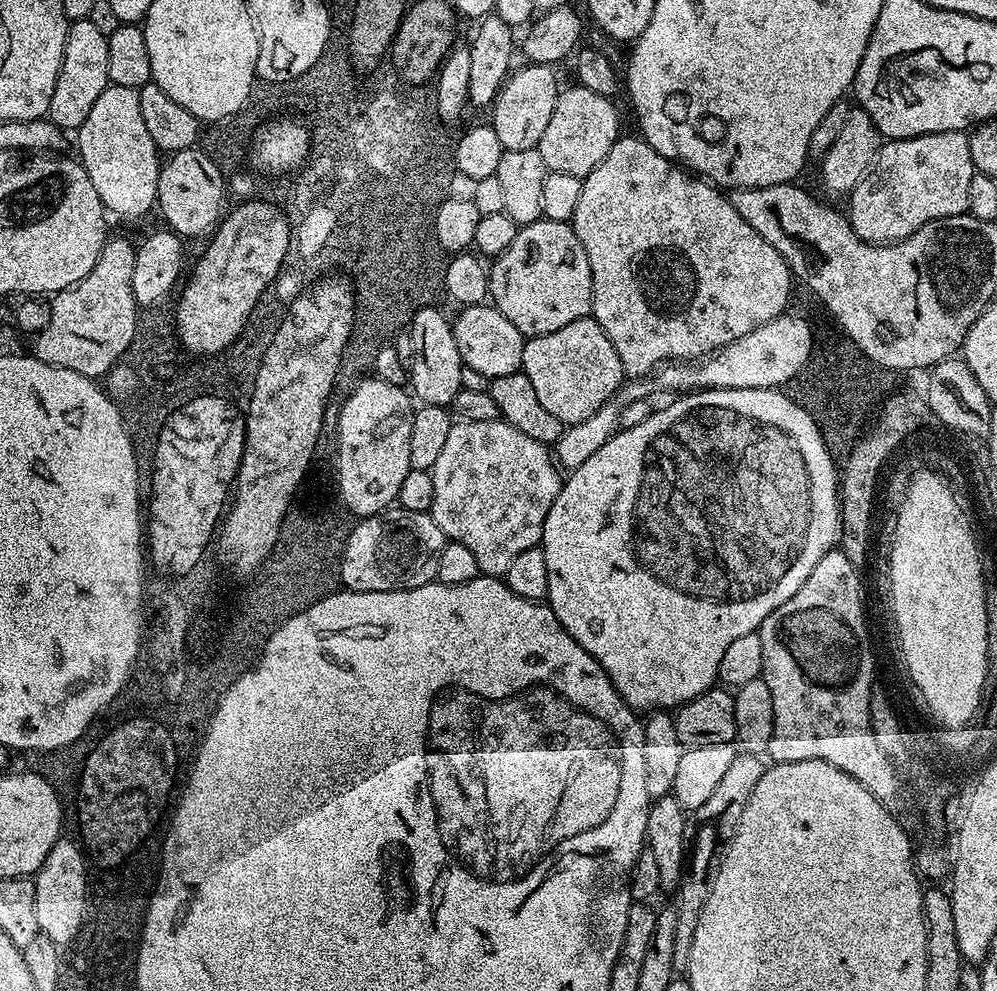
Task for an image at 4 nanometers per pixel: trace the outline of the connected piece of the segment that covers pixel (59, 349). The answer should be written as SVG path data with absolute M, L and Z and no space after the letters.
M109 239L94 270L78 283L51 297L50 322L35 333L34 355L50 366L74 370L84 377L101 378L113 357L131 348L138 331L134 298L134 258L137 245L128 240Z

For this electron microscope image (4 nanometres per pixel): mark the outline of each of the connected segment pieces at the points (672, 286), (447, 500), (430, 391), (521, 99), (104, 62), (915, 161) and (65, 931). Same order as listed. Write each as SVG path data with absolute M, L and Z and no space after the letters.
M621 135L610 146L610 154L590 170L590 174L582 179L582 195L578 198L578 206L571 218L572 229L578 234L578 242L582 242L582 250L586 250L592 275L592 310L591 319L602 326L606 338L618 350L618 358L622 358L624 375L628 378L644 378L644 375L655 373L657 369L669 362L687 362L711 356L733 344L738 338L750 334L758 326L770 322L781 315L788 304L788 295L792 292L794 277L788 263L770 246L767 235L760 232L747 220L744 212L734 210L731 199L717 185L695 175L689 174L683 167L677 166L662 154L658 154L639 135Z
M501 419L453 423L442 446L442 455L438 457L438 462L434 462L431 474L434 478L431 513L434 522L438 522L438 530L442 530L448 540L467 546L483 575L497 578L504 577L506 570L510 570L510 562L514 562L522 550L535 548L543 541L546 514L550 514L550 506L554 506L554 498L558 498L562 483L561 469L549 445L534 442L534 438L522 434L522 430L514 430L514 426Z
M429 306L418 310L410 325L412 334L412 362L410 365L410 392L420 404L451 405L454 397L460 393L464 359L458 354L458 342L454 342L454 334L449 317L444 317L436 309Z
M525 63L523 67L517 67L509 75L490 108L492 129L494 134L498 134L498 142L502 142L506 152L530 150L539 145L546 125L550 123L550 114L554 114L554 102L558 95L556 76L552 73L555 71L549 65Z
M73 20L69 23L68 33L66 34L66 50L62 58L58 82L54 86L54 98L50 98L47 115L47 119L51 120L57 128L78 130L82 126L82 122L86 122L86 118L90 114L90 106L94 106L94 102L98 102L98 94L102 94L102 90L108 88L109 55L108 37L102 34L102 30L98 30L98 26L94 26L94 22Z
M967 131L939 132L881 143L880 155L877 156L876 163L868 169L868 173L847 197L849 200L846 215L852 224L854 234L867 244L896 244L900 240L905 240L910 234L914 234L914 230L926 226L926 222L965 215L968 212L970 178L977 173L970 158L968 137Z
M72 838L57 840L50 854L46 854L46 862L42 862L34 877L34 911L38 914L41 936L58 944L66 942L68 936L76 933L76 924L80 924L80 912L84 909L84 884L88 879L88 866L81 845Z

